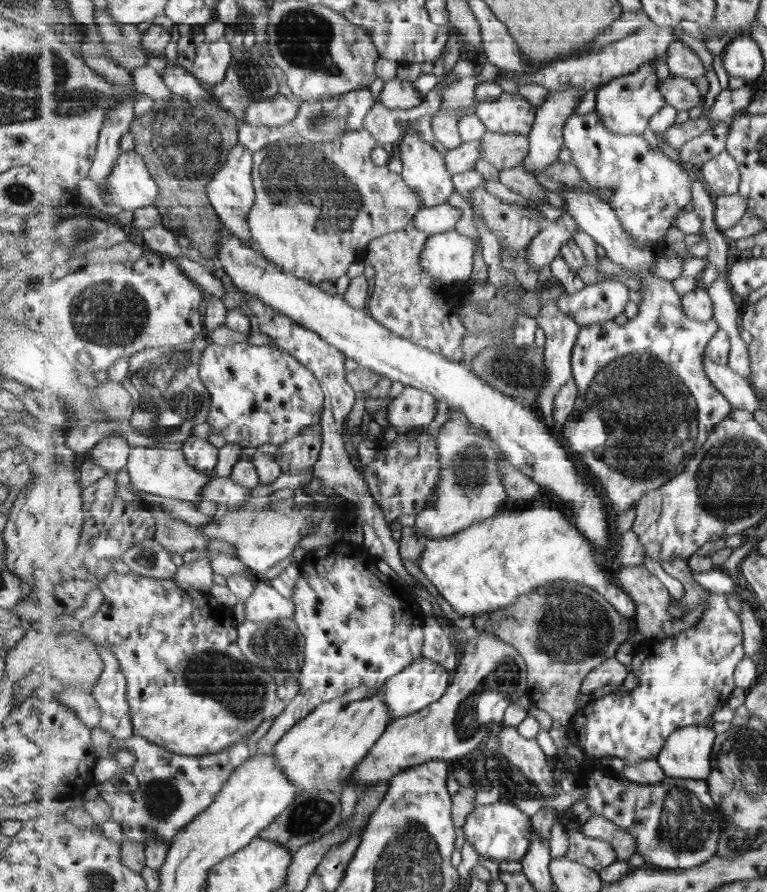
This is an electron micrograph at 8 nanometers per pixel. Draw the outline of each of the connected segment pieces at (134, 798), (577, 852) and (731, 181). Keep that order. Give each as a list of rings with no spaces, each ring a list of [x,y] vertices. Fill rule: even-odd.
[[[134,735],[121,743],[123,748],[137,756],[133,774],[138,779],[138,789],[123,792],[112,779],[94,785],[102,799],[111,806],[112,821],[122,827],[125,838],[145,843],[151,836],[157,836],[159,840],[167,840],[171,844],[183,828],[216,802],[236,768],[245,764],[249,758],[246,740],[244,738],[236,743],[239,746],[228,747],[227,751],[217,755],[184,756],[170,752],[143,736]]]
[[[571,808],[557,810],[556,822],[561,822],[570,838],[570,847],[566,854],[573,862],[579,862],[595,872],[605,870],[617,862],[617,852],[613,844],[601,838],[593,838],[583,833],[583,823],[573,818]]]
[[[726,149],[704,162],[699,170],[701,180],[706,183],[707,190],[714,197],[732,196],[739,191],[738,164]]]

